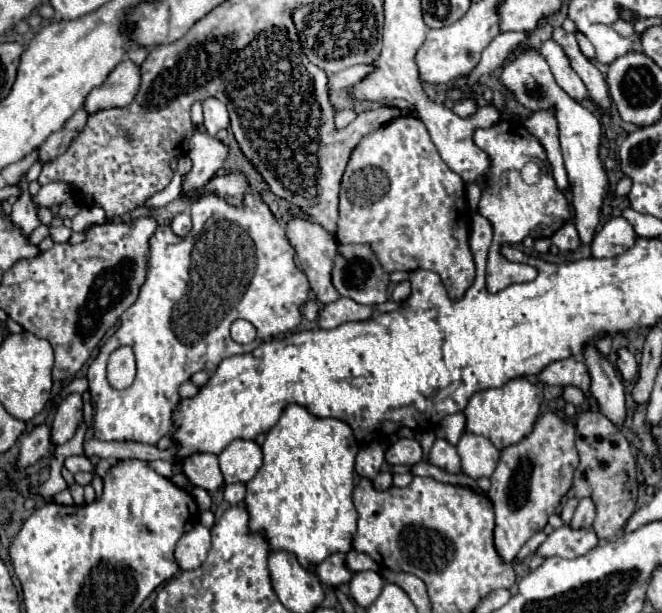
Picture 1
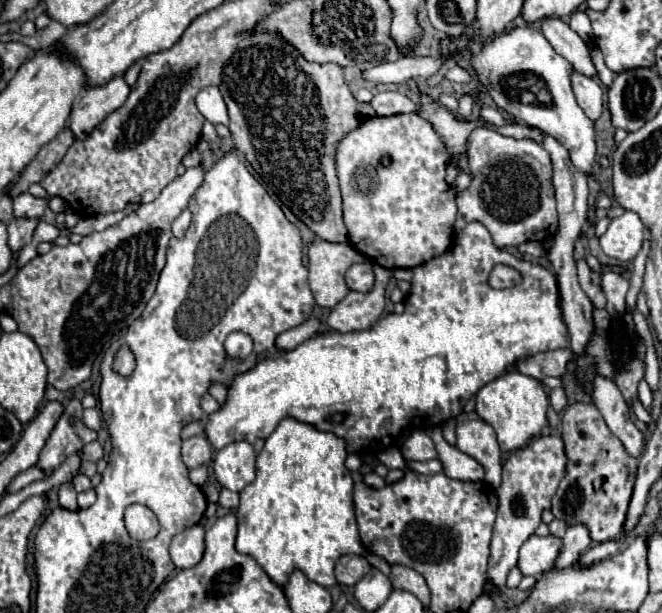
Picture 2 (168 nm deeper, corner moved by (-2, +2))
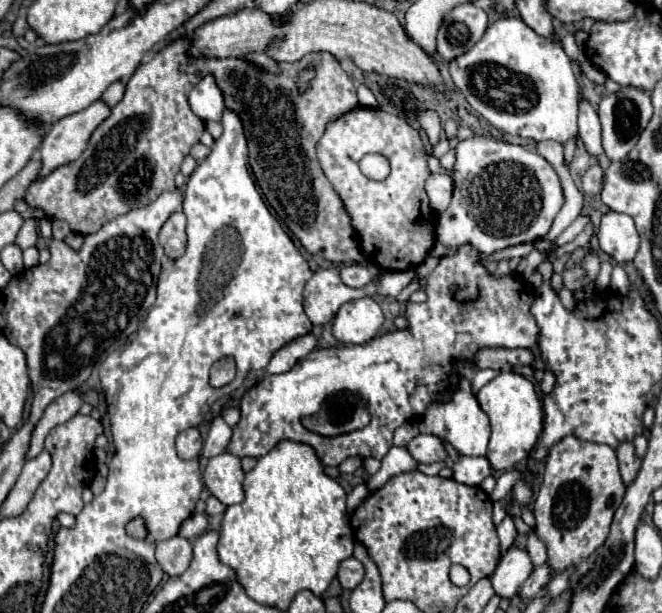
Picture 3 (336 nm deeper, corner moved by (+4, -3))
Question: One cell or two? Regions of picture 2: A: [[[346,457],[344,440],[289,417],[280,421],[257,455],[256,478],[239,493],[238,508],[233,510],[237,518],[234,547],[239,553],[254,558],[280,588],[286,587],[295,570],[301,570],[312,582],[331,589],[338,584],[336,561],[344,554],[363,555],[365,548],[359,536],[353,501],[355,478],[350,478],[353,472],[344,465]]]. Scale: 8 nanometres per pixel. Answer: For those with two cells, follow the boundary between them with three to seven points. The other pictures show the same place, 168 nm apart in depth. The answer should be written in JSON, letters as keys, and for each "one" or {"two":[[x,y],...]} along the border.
{"A":"one"}

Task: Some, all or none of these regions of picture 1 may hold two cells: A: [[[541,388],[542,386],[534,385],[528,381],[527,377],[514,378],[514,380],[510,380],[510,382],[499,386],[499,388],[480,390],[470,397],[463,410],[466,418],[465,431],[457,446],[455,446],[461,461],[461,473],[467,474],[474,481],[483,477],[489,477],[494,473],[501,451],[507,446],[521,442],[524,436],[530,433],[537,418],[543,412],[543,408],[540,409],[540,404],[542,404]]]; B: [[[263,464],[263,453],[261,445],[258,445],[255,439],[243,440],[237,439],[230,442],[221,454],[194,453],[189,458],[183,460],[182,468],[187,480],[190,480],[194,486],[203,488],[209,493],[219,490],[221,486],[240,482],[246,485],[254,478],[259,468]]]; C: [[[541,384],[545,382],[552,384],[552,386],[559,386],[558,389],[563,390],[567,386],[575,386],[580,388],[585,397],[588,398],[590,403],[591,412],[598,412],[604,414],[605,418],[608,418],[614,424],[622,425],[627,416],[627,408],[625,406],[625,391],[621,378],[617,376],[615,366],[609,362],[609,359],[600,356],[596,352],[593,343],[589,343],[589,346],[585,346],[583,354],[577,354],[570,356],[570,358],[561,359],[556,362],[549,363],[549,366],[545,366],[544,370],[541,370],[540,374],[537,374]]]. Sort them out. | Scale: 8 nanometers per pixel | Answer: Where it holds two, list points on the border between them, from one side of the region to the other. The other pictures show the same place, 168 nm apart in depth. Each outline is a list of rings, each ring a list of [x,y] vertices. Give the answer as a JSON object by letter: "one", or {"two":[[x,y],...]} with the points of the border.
{"A":{"two":[[465,431],[483,435],[500,451]]},"B":{"two":[[217,455],[219,469],[225,484]]},"C":{"two":[[583,354],[590,378],[589,391],[600,410]]}}

